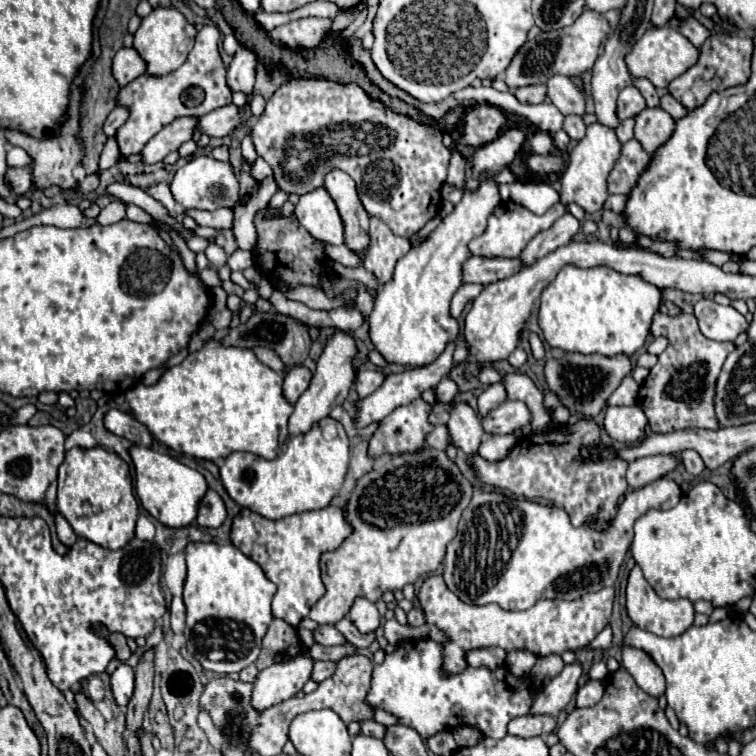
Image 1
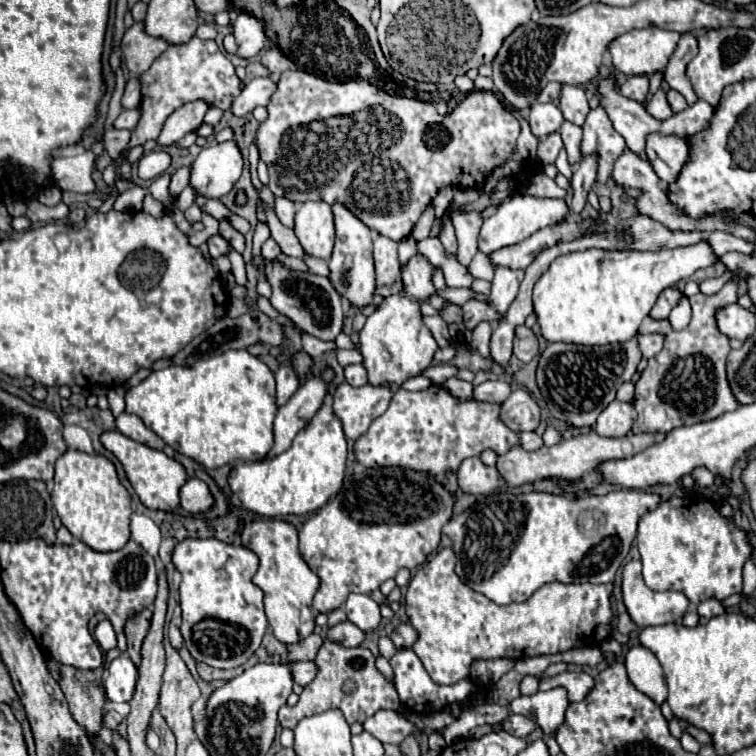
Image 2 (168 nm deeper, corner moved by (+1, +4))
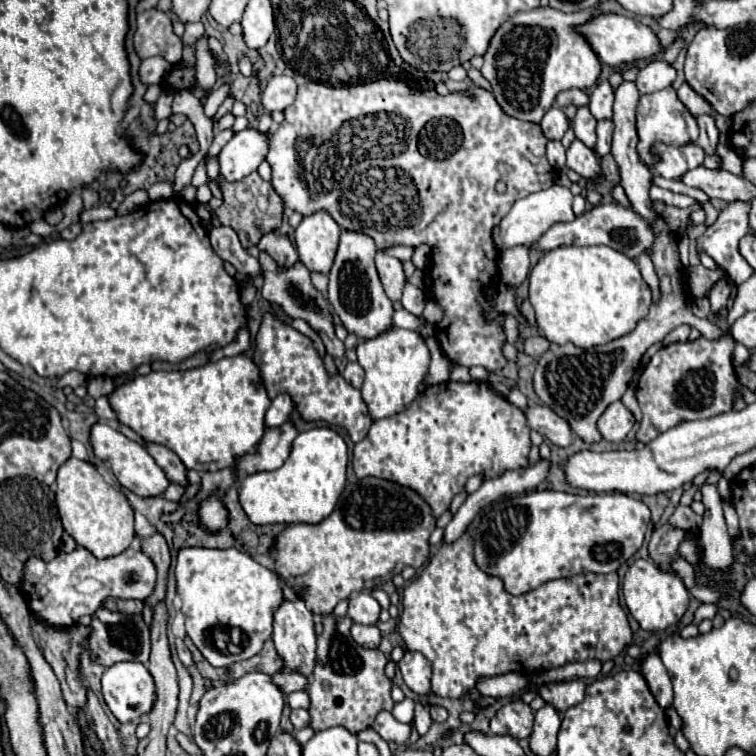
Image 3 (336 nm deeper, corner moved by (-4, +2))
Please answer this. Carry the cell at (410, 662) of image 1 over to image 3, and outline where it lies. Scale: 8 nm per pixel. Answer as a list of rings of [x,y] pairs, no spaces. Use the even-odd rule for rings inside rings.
[[[406,652],[398,668],[412,692],[420,696],[430,692],[430,662],[420,652]]]

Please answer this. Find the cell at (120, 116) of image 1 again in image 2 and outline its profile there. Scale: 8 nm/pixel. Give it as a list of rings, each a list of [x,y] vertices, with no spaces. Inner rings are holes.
[[[129,78],[127,86],[125,86],[125,94],[121,100],[121,106],[125,110],[135,110],[139,106],[139,96],[141,96],[141,88],[139,88],[139,78]]]

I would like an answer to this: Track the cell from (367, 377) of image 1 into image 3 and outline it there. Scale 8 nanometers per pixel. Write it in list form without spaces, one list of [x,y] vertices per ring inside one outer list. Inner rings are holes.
[[[348,362],[348,366],[346,366],[346,370],[344,370],[342,376],[344,376],[346,382],[350,382],[354,388],[360,388],[360,386],[362,386],[362,380],[364,380],[364,370],[362,370],[362,366],[360,366],[358,362]]]

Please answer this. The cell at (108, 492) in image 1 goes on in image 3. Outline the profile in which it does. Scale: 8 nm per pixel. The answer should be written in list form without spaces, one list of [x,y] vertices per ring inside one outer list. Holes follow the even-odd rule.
[[[68,458],[58,470],[58,490],[56,506],[64,530],[76,540],[76,544],[90,550],[96,558],[110,558],[124,552],[136,532],[134,532],[134,510],[120,490],[114,490],[98,470],[78,458]]]

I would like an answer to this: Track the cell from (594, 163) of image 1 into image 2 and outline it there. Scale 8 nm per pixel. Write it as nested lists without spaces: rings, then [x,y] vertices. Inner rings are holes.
[[[599,106],[591,110],[583,124],[581,152],[583,156],[591,154],[597,156],[597,182],[605,184],[609,180],[613,164],[623,154],[623,150],[625,150],[625,140],[611,126],[607,112],[603,112],[603,108]]]

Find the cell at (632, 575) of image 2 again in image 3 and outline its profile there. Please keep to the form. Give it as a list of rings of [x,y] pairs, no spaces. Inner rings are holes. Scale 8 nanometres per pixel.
[[[636,560],[628,568],[622,584],[622,594],[632,618],[640,624],[642,630],[652,630],[652,632],[664,630],[670,624],[678,622],[686,614],[690,602],[690,594],[682,584],[682,580],[672,572],[662,572],[650,560]]]

